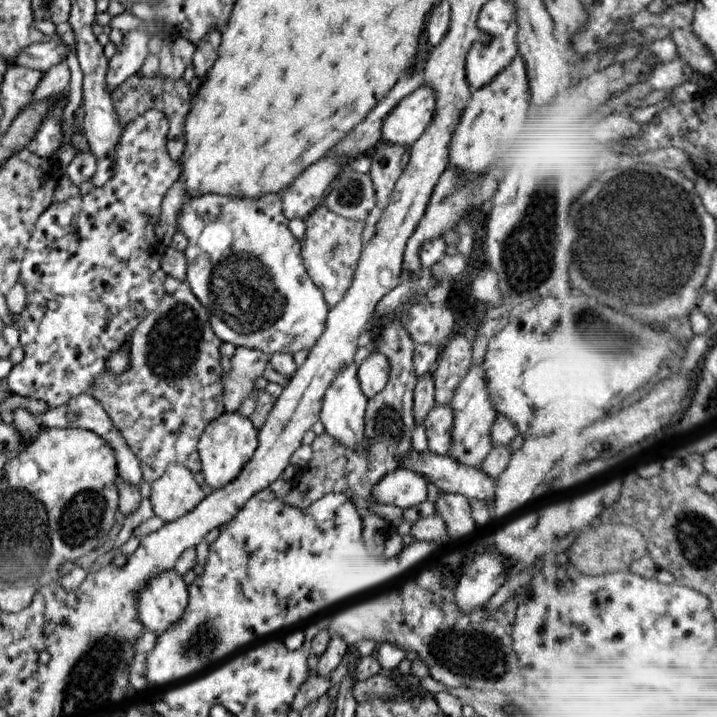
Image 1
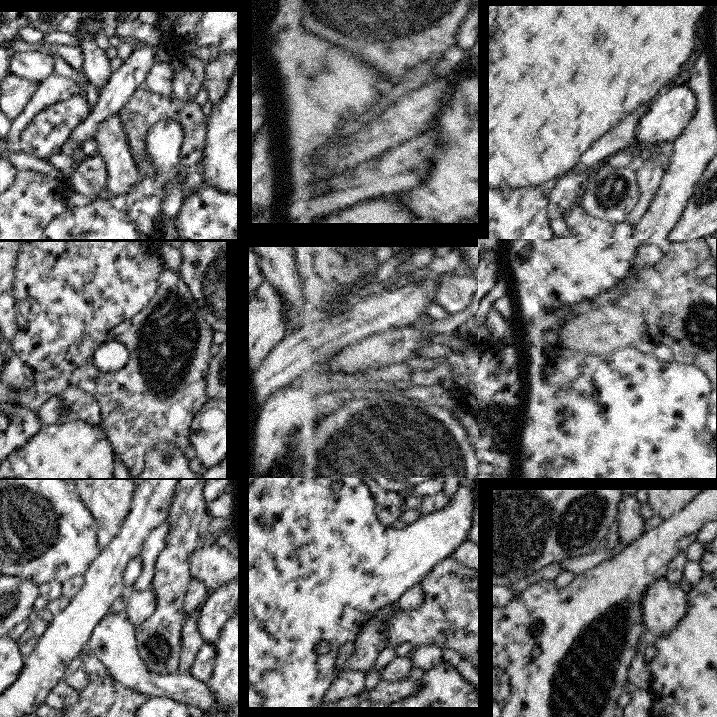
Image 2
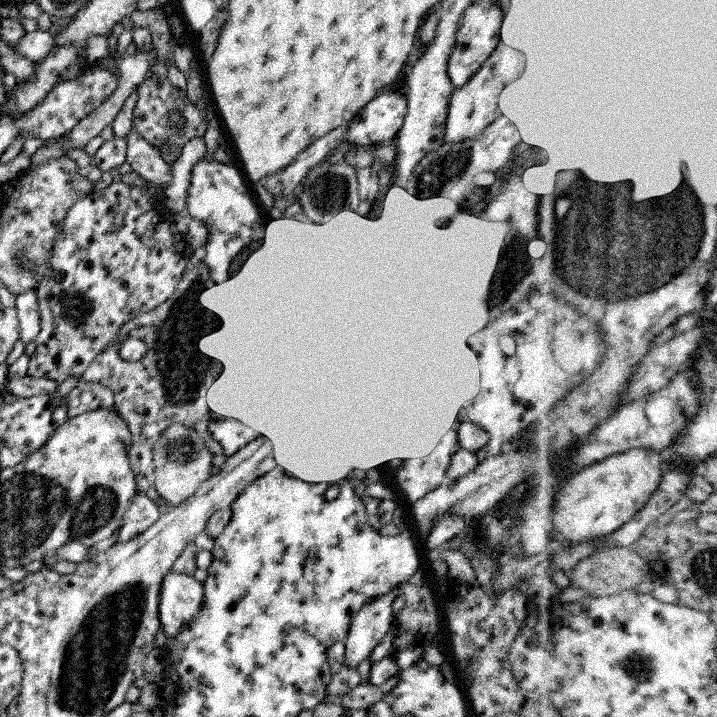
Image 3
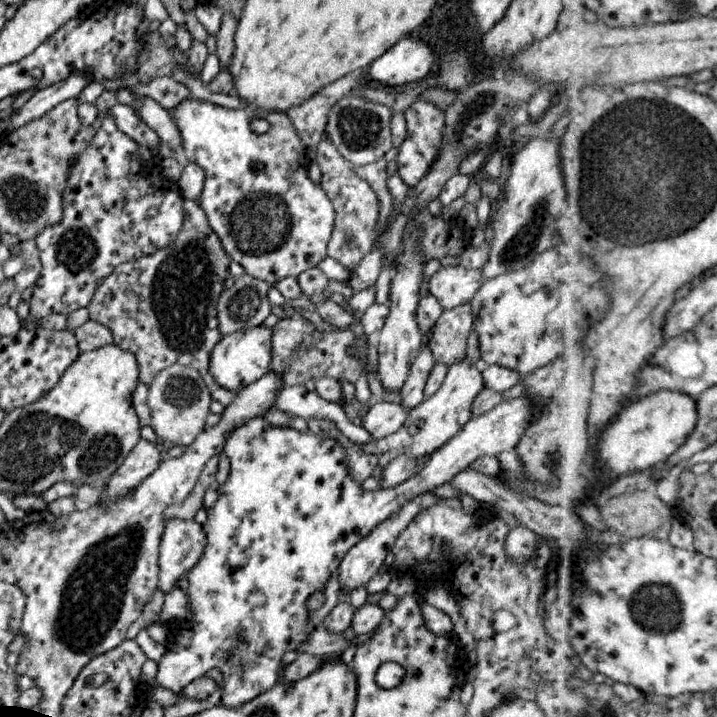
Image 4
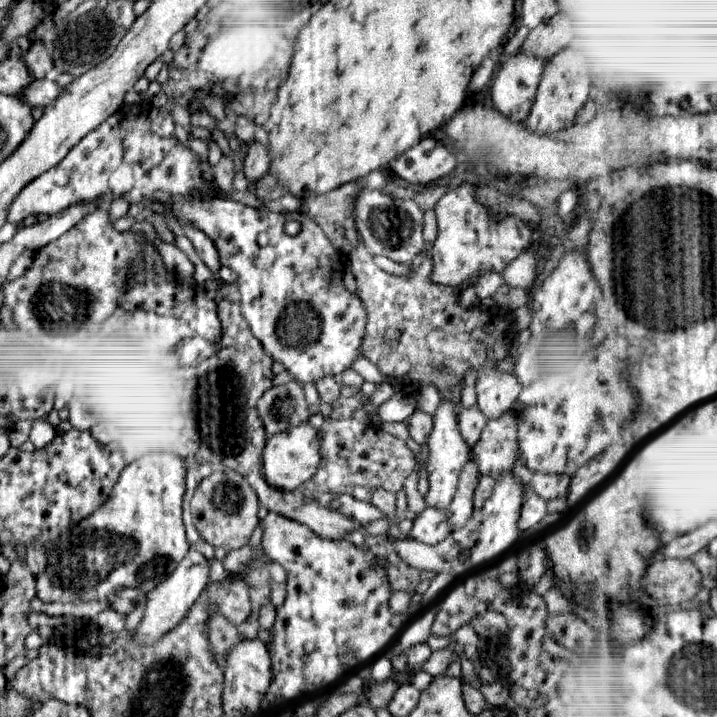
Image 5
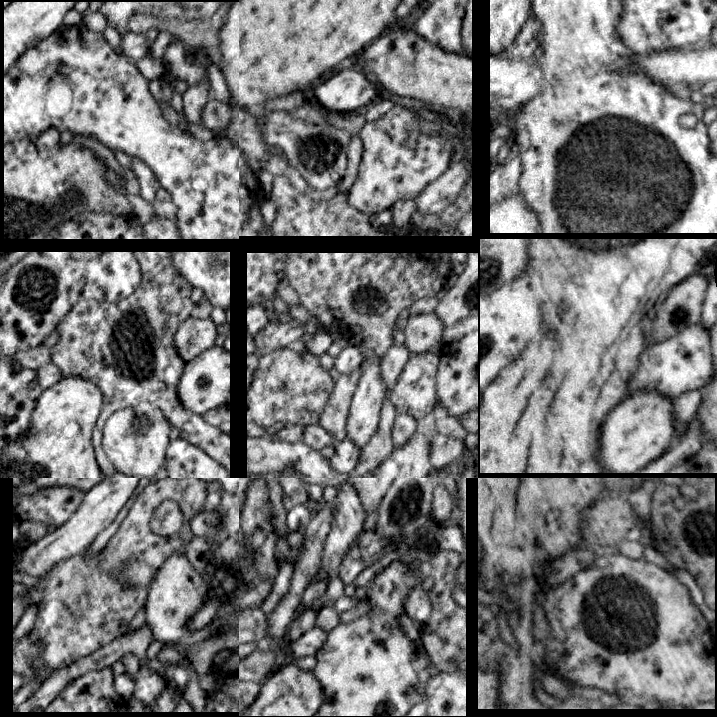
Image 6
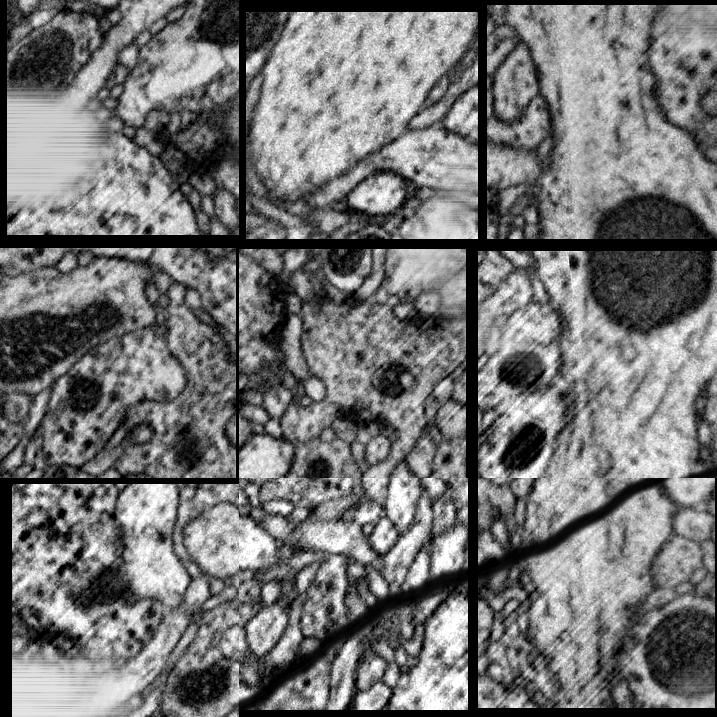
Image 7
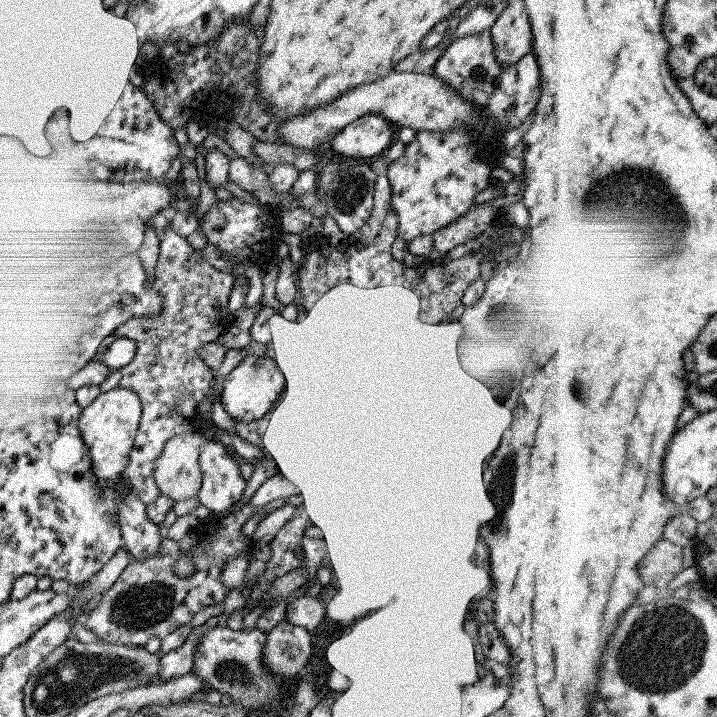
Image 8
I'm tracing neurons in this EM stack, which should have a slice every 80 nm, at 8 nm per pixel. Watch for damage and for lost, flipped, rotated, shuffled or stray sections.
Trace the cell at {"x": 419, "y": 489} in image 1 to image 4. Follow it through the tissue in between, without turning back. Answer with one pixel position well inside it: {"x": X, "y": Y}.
{"x": 384, "y": 418}

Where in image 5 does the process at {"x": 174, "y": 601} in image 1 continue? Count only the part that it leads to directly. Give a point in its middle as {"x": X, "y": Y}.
{"x": 246, "y": 671}

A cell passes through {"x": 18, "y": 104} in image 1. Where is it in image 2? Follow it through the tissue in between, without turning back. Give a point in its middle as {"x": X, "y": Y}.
{"x": 13, "y": 92}

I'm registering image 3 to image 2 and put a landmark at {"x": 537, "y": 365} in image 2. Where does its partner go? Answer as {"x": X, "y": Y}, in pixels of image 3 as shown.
{"x": 544, "y": 610}

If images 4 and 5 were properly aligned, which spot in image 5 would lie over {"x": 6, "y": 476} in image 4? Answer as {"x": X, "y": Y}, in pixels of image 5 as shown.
{"x": 56, "y": 592}

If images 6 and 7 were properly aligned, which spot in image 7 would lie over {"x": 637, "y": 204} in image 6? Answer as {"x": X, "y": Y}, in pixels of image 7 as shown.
{"x": 662, "y": 287}

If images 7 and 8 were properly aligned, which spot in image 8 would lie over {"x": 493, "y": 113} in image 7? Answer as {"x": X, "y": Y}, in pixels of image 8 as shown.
{"x": 487, "y": 68}

